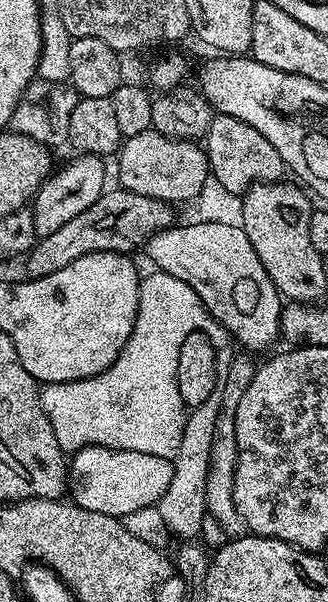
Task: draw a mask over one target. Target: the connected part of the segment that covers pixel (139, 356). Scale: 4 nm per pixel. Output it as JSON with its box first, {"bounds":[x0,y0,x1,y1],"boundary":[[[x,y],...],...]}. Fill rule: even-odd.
{"bounds":[39,271,256,539],"boundary":[[[151,271],[151,274],[144,276],[139,282],[139,306],[137,307],[137,319],[133,331],[129,335],[129,339],[125,343],[125,347],[117,355],[117,359],[110,365],[103,373],[97,377],[86,377],[84,381],[62,381],[56,385],[50,383],[42,386],[39,398],[43,404],[45,415],[49,419],[49,423],[53,423],[53,435],[57,435],[57,443],[63,448],[64,454],[74,455],[86,445],[100,445],[106,449],[120,449],[121,451],[141,451],[143,454],[161,455],[162,458],[173,459],[178,453],[179,445],[181,445],[182,433],[184,431],[185,420],[187,416],[187,408],[181,399],[180,388],[177,387],[177,355],[181,355],[181,343],[185,343],[185,339],[189,339],[189,335],[194,333],[203,333],[216,347],[217,359],[217,377],[223,379],[225,386],[222,392],[222,402],[219,407],[219,414],[217,414],[217,422],[215,424],[215,433],[213,434],[213,443],[211,443],[210,464],[208,466],[208,473],[206,477],[206,505],[207,512],[217,519],[221,527],[225,527],[228,538],[234,539],[236,537],[244,536],[245,526],[241,515],[237,511],[237,507],[233,503],[232,489],[233,479],[235,478],[236,457],[239,450],[236,447],[236,413],[238,404],[241,403],[241,398],[245,395],[245,390],[249,387],[249,383],[256,371],[255,363],[248,358],[248,354],[238,351],[237,353],[233,348],[226,347],[227,344],[232,344],[233,338],[231,334],[225,331],[225,327],[217,324],[209,315],[207,308],[201,303],[201,299],[197,295],[197,291],[193,291],[193,287],[189,287],[189,283],[181,283],[181,279],[173,279],[173,275],[168,273],[160,273],[158,271]]]}

